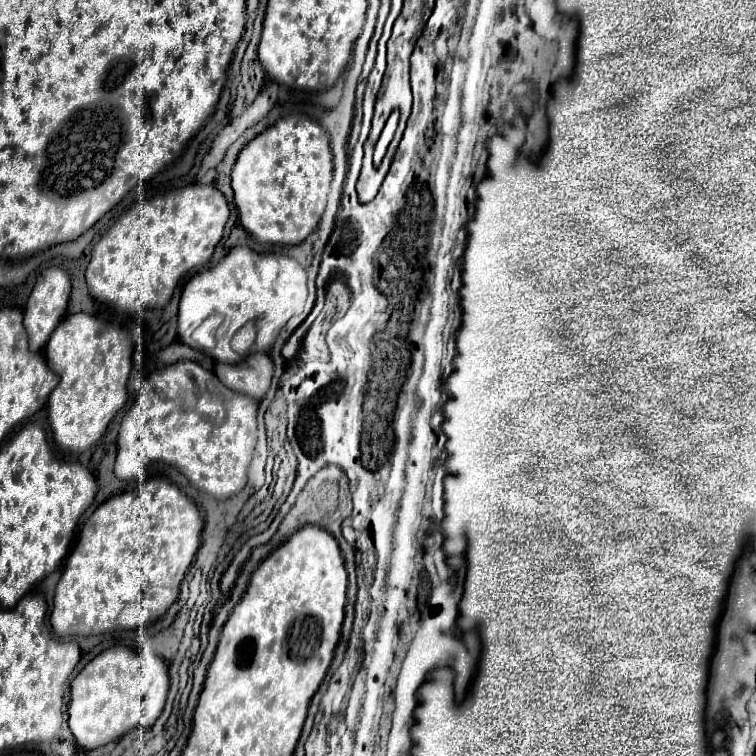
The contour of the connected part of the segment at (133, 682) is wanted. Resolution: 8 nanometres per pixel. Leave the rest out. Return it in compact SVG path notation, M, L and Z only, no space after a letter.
M113 646L95 656L71 682L69 728L77 744L93 750L117 742L137 726L153 726L167 700L167 670L167 664L157 654L141 656L125 646Z

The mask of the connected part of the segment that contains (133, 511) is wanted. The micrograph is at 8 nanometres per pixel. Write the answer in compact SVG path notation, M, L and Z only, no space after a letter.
M153 478L139 492L123 492L123 494L115 494L109 500L105 500L89 516L89 520L83 524L79 542L73 548L73 552L69 554L69 566L65 562L65 572L63 572L59 584L57 584L57 592L55 592L55 600L53 600L53 612L51 612L51 618L49 618L53 632L57 636L61 636L61 638L65 638L65 636L77 636L77 634L81 634L81 636L93 636L93 634L103 634L103 632L117 630L117 628L136 630L157 622L169 610L169 606L179 598L179 586L181 586L181 580L185 578L185 574L187 574L187 570L189 570L189 566L191 566L191 562L195 558L195 552L199 548L201 530L203 530L203 518L201 518L197 506L167 478Z

